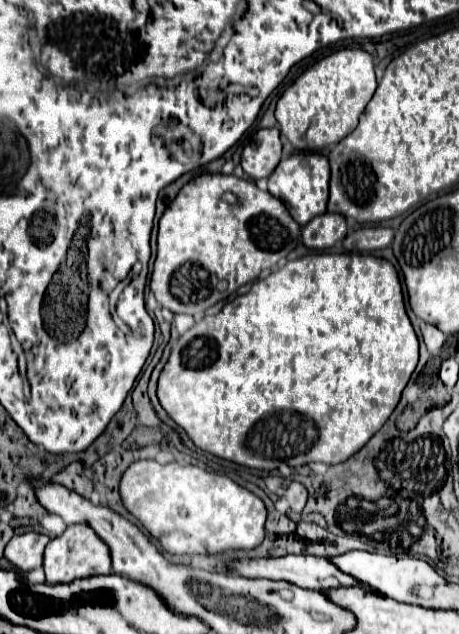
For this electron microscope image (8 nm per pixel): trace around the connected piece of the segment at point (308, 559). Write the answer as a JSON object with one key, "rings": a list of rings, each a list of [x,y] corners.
{"rings":[[[285,555],[277,559],[243,559],[243,561],[235,561],[235,571],[239,571],[243,577],[273,579],[273,581],[283,579],[303,589],[315,589],[315,591],[329,591],[335,587],[363,587],[363,583],[355,583],[351,575],[339,571],[325,557],[311,557],[311,555]]]}

